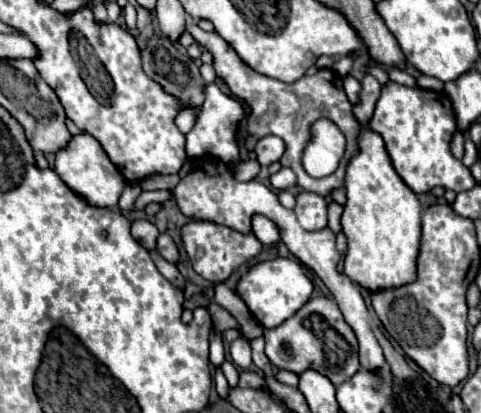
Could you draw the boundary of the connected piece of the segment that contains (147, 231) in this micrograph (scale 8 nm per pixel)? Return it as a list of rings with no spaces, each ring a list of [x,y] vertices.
[[[139,219],[135,223],[131,223],[131,235],[145,247],[145,249],[155,249],[155,241],[157,241],[157,227],[149,221],[149,219]]]

